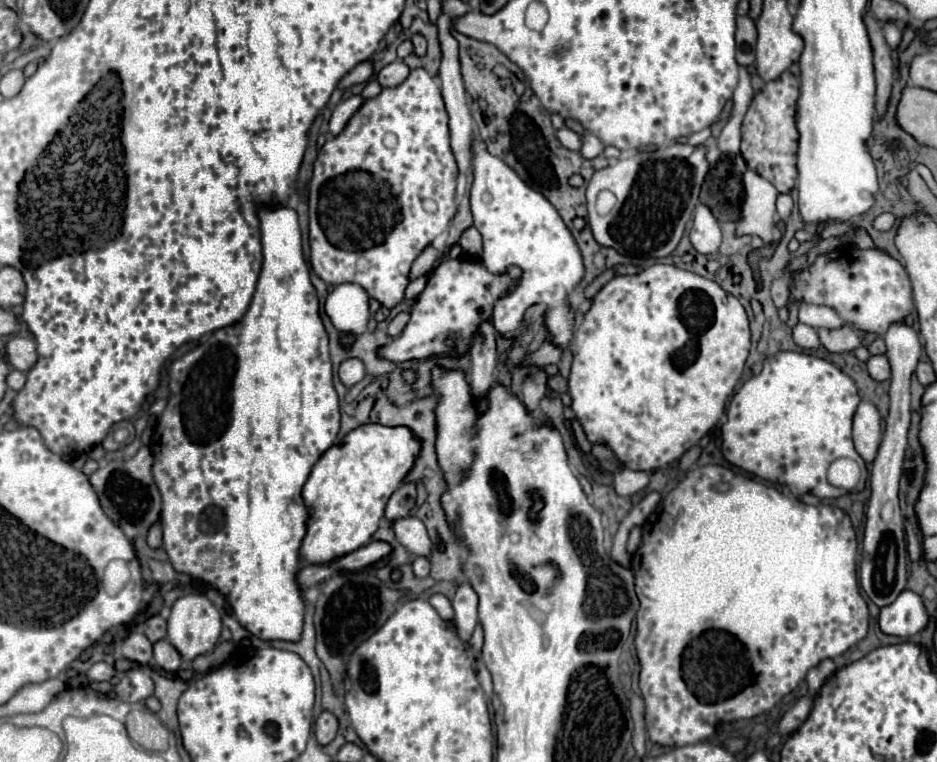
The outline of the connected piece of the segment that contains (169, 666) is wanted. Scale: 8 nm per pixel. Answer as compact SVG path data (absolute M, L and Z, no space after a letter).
M166 639L154 643L154 661L160 669L164 671L178 671L182 665L182 657L176 651L176 647L172 643L168 643Z

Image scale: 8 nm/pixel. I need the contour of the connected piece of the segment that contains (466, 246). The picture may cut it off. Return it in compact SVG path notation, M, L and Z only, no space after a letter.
M468 227L464 233L462 233L462 237L460 237L460 249L466 253L466 255L470 255L470 257L474 257L476 261L480 261L480 253L482 253L482 237L480 237L480 233L478 233L478 229L476 227Z

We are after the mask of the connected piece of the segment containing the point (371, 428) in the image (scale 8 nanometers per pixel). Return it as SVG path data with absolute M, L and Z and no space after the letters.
M372 423L350 431L342 445L330 447L314 465L302 489L302 499L310 517L306 521L300 557L308 563L330 563L330 559L340 559L370 543L384 517L390 495L408 475L418 453L420 443L410 429Z

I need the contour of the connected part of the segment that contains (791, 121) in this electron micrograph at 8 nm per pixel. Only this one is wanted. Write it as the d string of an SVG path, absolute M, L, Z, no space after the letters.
M784 71L780 79L770 81L758 91L744 115L742 121L742 157L748 167L768 179L780 193L790 193L798 169L796 169L796 153L798 153L798 129L796 129L796 99L798 99L800 83L790 73Z

